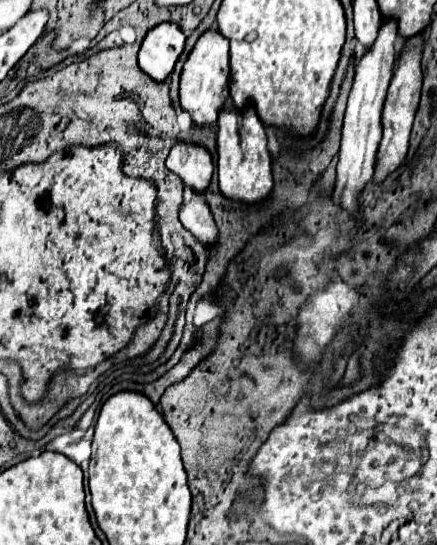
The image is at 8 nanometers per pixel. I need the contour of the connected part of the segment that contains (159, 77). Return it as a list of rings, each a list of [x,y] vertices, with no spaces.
[[[162,23],[150,29],[138,53],[140,69],[158,83],[166,81],[184,51],[184,43],[186,35],[174,23]]]

